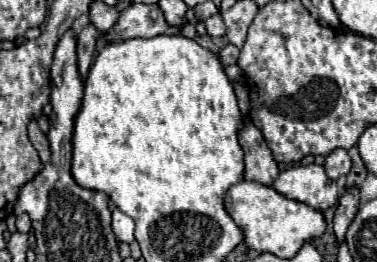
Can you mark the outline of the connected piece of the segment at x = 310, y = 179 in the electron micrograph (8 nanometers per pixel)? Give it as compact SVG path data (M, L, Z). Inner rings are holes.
M308 164L308 166L292 166L274 180L274 190L280 194L304 202L316 210L328 210L338 200L338 186L332 182L324 168L320 164ZM334 192L334 200L332 200Z

